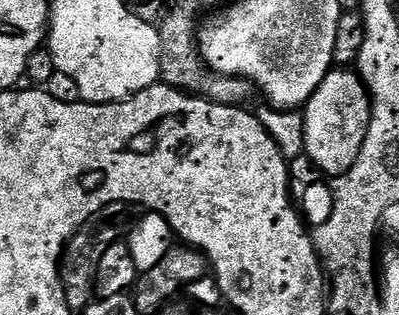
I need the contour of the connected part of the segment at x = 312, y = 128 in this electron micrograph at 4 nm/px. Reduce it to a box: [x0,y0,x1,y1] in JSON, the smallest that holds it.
[303,68,372,176]

